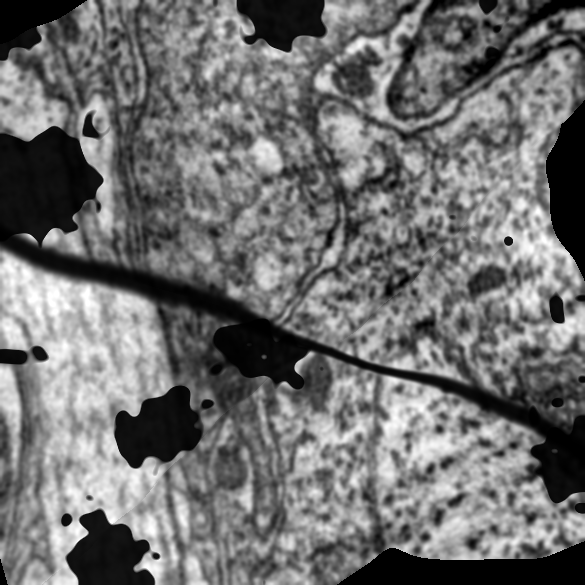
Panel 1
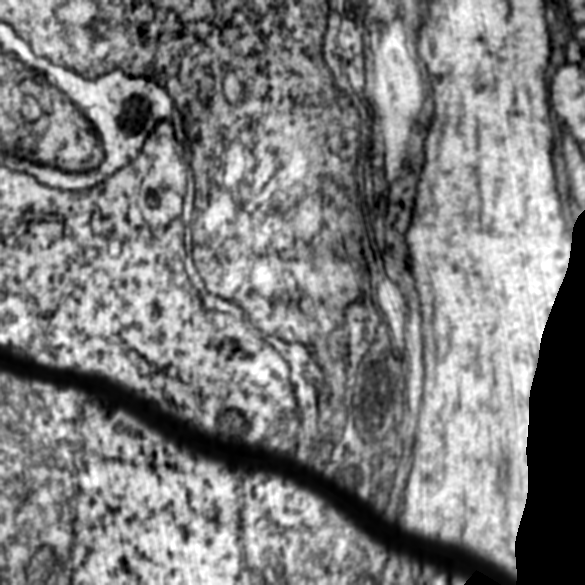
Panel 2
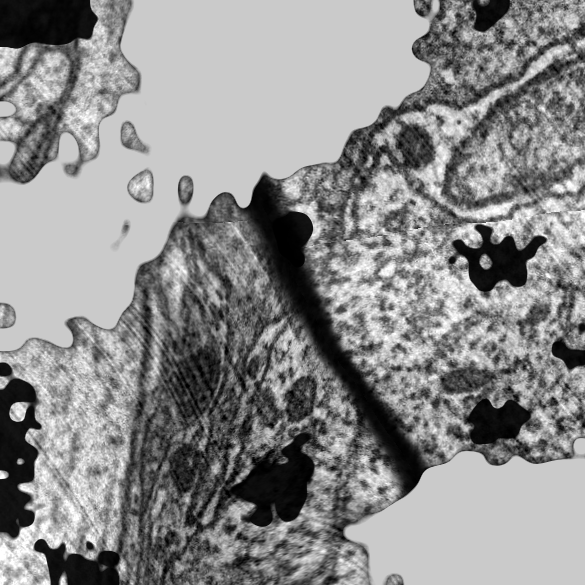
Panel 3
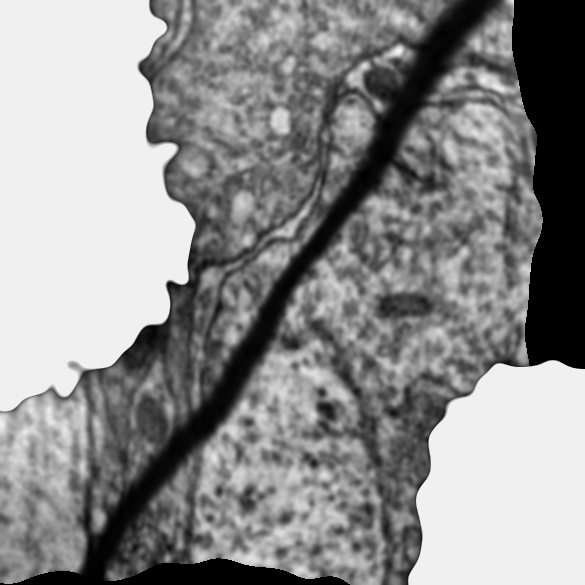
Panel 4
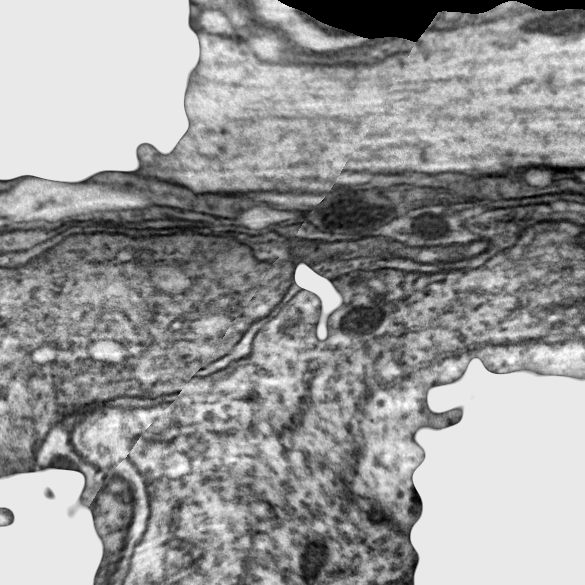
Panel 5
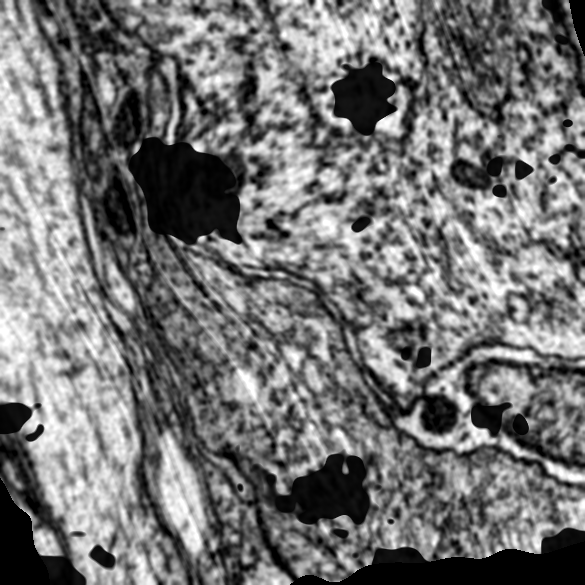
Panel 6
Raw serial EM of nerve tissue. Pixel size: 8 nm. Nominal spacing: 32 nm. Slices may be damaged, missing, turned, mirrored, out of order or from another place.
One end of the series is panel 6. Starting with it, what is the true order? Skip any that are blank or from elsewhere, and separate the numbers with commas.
6, 3, 2, 5, 4, 1

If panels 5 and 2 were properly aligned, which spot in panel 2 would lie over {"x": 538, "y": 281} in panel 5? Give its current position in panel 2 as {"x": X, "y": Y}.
{"x": 312, "y": 543}

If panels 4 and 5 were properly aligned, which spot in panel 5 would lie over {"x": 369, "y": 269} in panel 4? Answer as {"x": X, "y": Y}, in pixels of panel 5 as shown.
{"x": 280, "y": 517}

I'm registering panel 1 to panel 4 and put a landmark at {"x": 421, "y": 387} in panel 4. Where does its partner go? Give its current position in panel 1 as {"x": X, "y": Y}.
{"x": 524, "y": 362}

